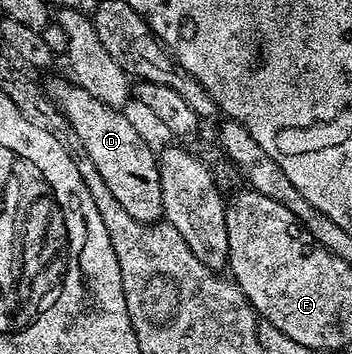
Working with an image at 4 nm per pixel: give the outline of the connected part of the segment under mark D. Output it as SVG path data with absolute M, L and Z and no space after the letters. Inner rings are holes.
M66 78L51 80L48 85L50 101L58 107L59 114L68 120L80 144L84 144L84 152L88 160L96 164L96 172L100 172L104 184L108 184L108 192L116 196L116 204L120 204L120 208L124 208L132 220L151 224L159 221L163 217L163 210L156 150L142 139L141 132L122 115L119 107L96 100L92 92L84 92L77 82Z

